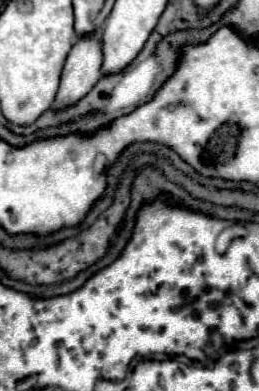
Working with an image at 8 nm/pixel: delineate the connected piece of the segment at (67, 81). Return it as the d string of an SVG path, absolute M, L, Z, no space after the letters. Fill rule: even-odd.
M82 34L72 46L62 70L54 108L64 108L86 96L102 76L102 40L98 34Z

